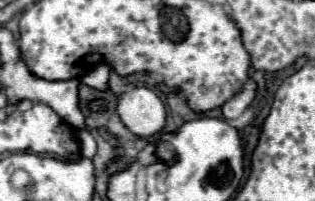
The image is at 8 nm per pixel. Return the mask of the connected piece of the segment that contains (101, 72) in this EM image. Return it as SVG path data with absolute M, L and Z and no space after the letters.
M107 65L95 67L91 73L81 77L81 83L85 83L91 89L97 89L97 91L109 89L109 67Z

